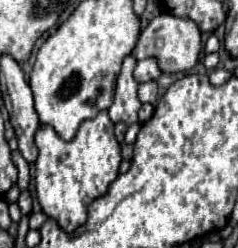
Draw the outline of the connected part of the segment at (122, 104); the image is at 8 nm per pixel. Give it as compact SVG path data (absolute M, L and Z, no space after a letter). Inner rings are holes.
M127 54L123 60L123 68L121 74L117 76L117 84L115 84L115 100L109 108L109 118L111 122L125 122L125 124L133 124L137 122L137 112L141 108L141 102L137 98L137 80L133 78L133 70L135 70L135 56Z

